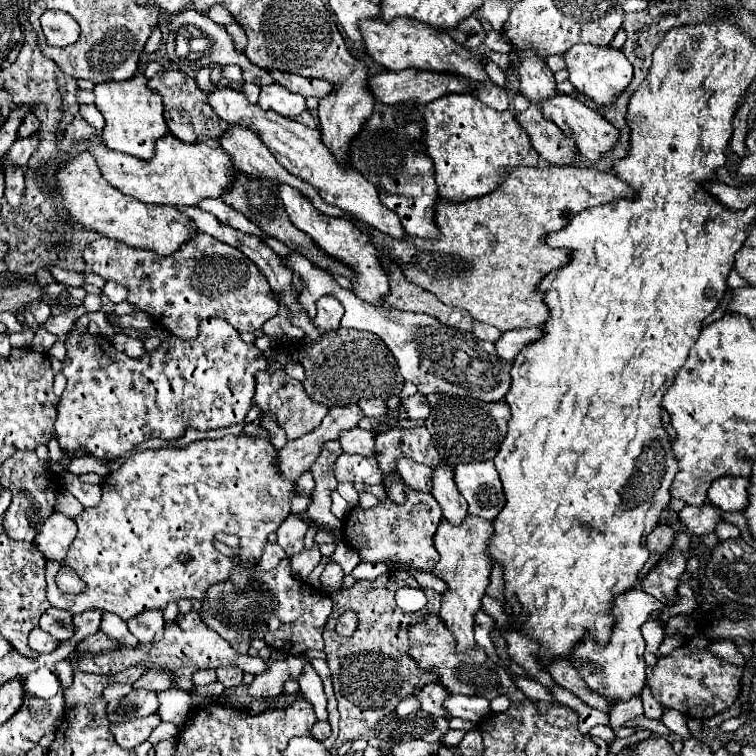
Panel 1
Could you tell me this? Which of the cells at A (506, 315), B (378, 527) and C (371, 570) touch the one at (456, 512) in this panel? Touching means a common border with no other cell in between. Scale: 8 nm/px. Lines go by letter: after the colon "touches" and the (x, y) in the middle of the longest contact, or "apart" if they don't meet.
A: apart
B: touches (438, 504)
C: apart

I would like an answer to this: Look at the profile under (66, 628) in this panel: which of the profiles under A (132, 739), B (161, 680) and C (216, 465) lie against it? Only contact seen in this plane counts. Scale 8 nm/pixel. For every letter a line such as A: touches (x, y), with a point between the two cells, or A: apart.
A: apart
B: apart
C: touches (63, 609)

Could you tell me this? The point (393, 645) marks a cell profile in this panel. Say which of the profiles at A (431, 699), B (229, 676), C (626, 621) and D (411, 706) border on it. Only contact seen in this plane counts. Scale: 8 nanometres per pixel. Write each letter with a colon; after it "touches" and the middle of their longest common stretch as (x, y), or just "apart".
A: touches (422, 685)
B: apart
C: apart
D: touches (401, 700)

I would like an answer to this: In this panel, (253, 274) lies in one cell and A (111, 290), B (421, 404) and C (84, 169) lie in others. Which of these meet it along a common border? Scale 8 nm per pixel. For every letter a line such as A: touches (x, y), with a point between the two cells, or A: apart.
A: touches (122, 286)
B: apart
C: touches (145, 248)

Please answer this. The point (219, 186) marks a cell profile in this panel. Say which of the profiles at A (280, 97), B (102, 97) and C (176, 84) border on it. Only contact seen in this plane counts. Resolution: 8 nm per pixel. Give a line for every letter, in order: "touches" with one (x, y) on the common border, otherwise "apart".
A: apart
B: touches (129, 154)
C: touches (193, 142)

